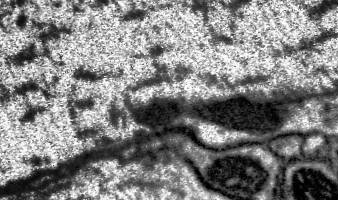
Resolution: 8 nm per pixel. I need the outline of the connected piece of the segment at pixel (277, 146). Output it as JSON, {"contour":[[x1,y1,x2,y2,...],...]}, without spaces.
{"contour":[[290,134,290,136,280,136,276,140,270,140,268,146,272,148,272,152,276,152,280,158,284,160,294,160,294,158,302,158,302,142,304,136,300,134]]}

